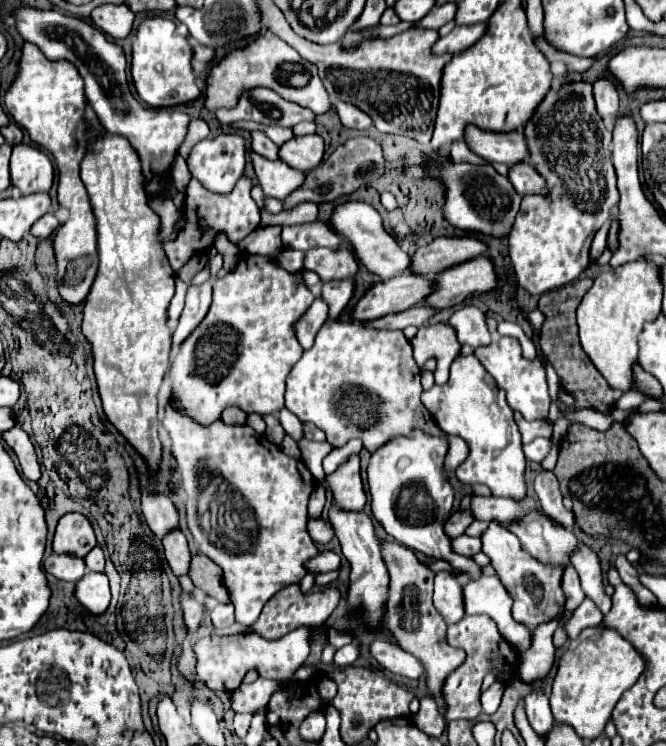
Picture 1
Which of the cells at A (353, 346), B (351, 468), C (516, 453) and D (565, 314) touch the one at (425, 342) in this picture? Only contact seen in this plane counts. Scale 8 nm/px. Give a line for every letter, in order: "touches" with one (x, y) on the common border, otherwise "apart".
A: touches (413, 356)
B: apart
C: touches (448, 372)
D: apart

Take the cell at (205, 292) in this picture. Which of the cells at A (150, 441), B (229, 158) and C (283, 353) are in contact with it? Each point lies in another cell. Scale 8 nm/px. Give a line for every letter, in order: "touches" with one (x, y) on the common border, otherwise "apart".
A: touches (171, 342)
B: apart
C: touches (202, 319)

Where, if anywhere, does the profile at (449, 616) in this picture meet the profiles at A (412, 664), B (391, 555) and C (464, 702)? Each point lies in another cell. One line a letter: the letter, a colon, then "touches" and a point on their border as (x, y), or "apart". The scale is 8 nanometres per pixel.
A: apart
B: touches (434, 605)
C: touches (456, 622)

